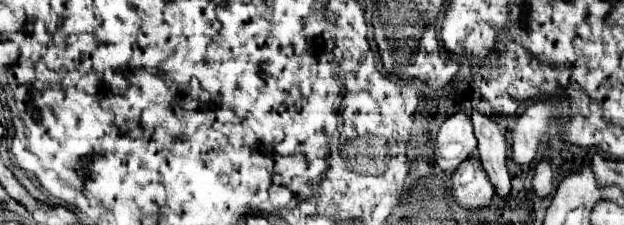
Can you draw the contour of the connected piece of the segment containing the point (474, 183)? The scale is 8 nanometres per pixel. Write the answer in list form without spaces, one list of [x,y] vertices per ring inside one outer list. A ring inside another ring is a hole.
[[[471,153],[453,173],[453,195],[461,207],[479,209],[489,205],[495,189],[477,153]]]

